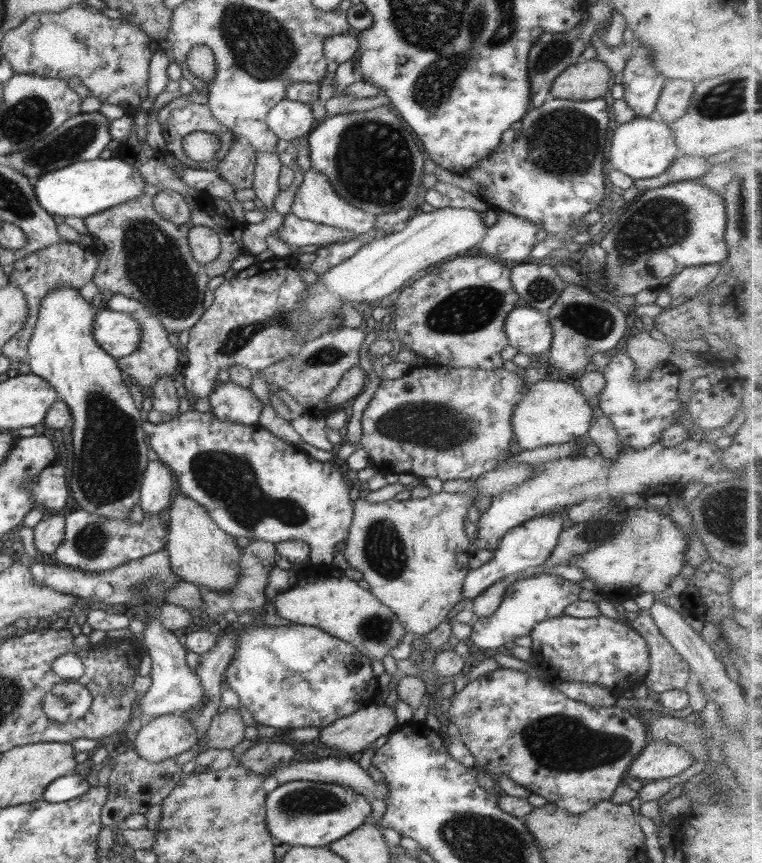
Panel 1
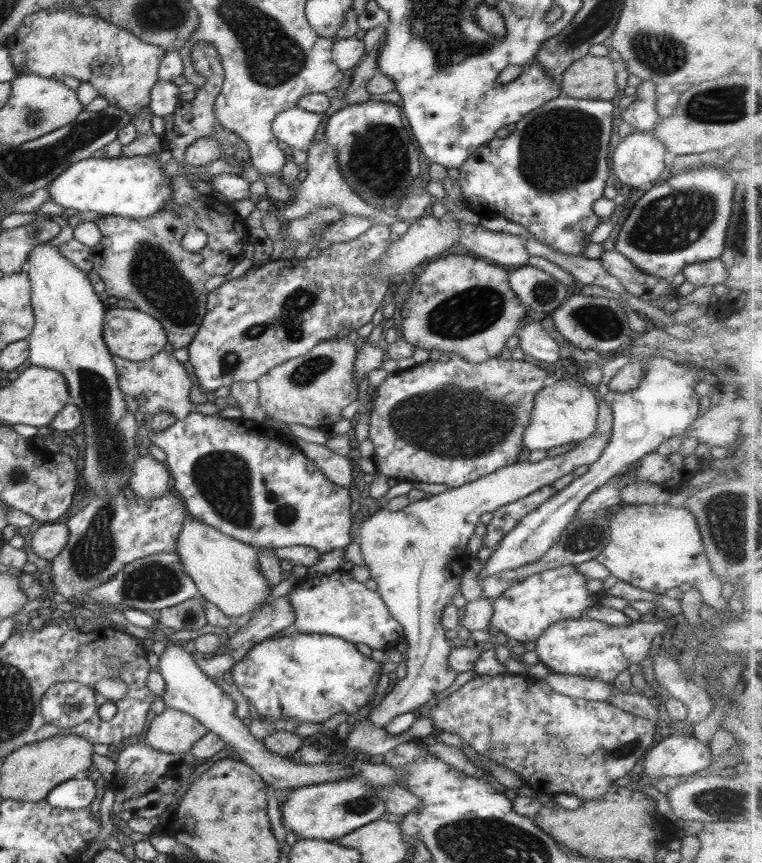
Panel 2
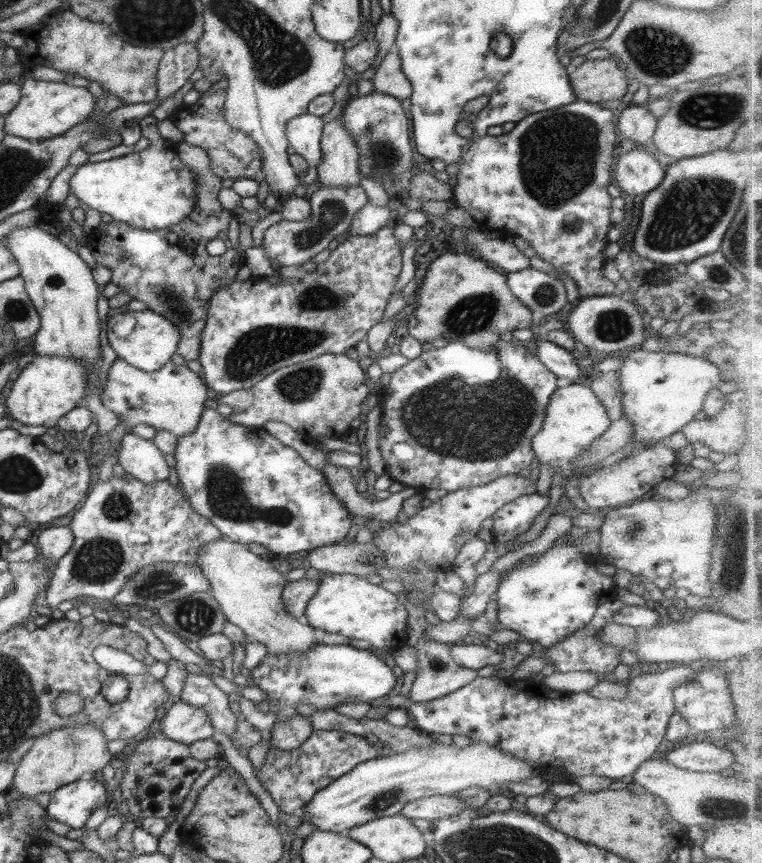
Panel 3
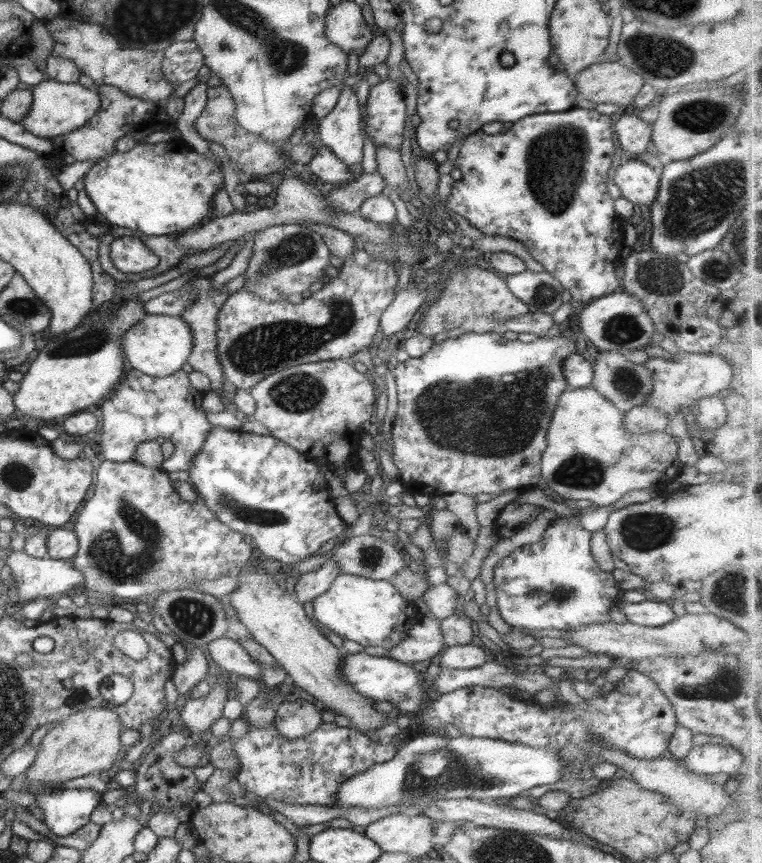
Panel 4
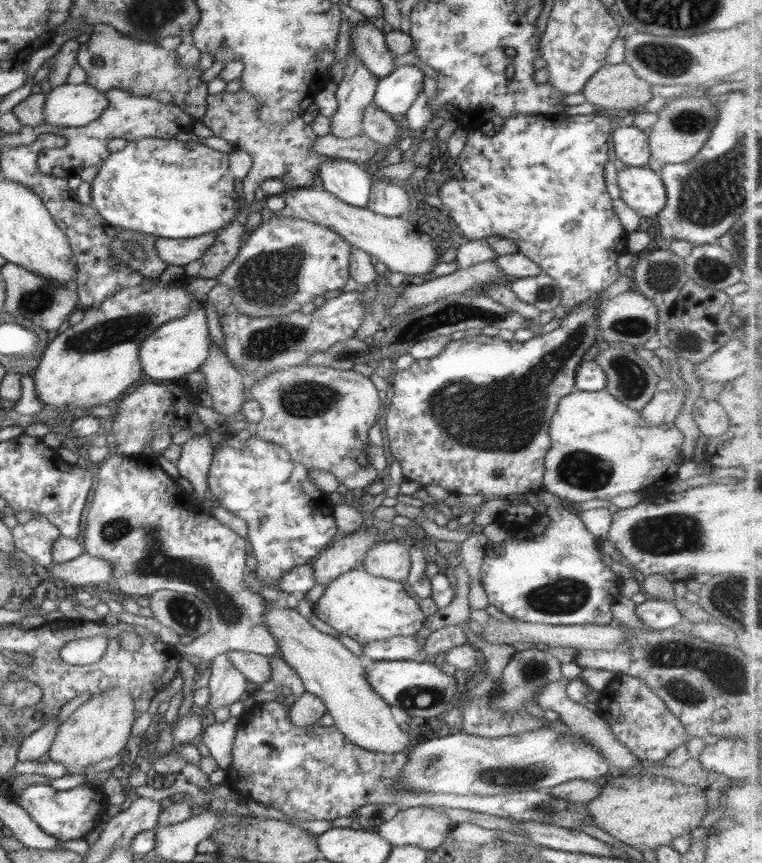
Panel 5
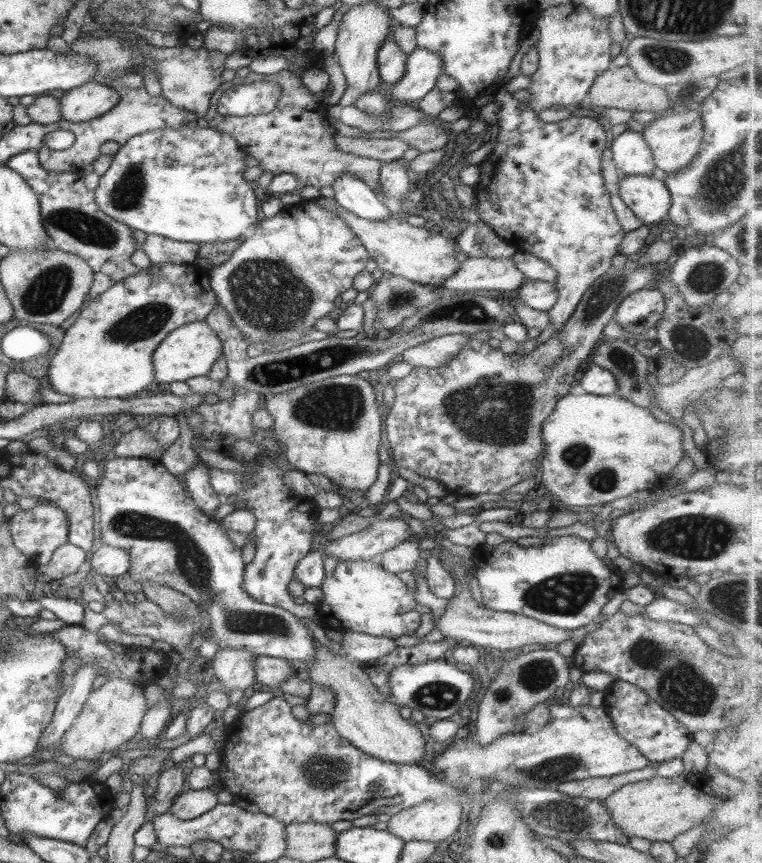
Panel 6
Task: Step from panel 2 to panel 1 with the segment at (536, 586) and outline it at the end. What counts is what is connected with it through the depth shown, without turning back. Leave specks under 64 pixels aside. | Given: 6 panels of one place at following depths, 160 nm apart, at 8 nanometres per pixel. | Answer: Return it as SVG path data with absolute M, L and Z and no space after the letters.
M555 573L534 574L514 582L504 594L501 605L490 616L474 618L470 640L480 649L498 649L518 636L528 636L540 621L564 615L564 609L579 600L582 589Z

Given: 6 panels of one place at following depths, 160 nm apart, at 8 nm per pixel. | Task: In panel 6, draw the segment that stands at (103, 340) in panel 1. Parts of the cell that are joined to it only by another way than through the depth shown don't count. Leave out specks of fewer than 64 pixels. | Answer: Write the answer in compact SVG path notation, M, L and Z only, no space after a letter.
M204 321L192 322L176 328L156 347L152 353L155 379L160 382L184 382L194 376L208 375L216 359L223 354L219 336Z

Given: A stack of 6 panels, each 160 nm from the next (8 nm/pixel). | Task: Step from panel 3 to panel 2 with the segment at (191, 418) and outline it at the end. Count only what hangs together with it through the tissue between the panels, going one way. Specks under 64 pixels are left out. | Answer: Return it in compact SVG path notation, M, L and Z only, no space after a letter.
M164 350L157 352L150 360L132 362L119 356L113 356L118 371L118 386L126 395L134 396L139 402L139 410L144 414L156 414L166 411L182 420L192 412L194 403L190 401L189 392L192 380L186 372L182 362L178 361L172 353Z

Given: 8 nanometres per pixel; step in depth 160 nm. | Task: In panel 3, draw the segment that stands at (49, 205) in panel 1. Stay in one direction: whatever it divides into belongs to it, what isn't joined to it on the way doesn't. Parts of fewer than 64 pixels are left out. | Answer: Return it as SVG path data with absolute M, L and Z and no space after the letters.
M145 117L139 122L141 135L150 140L148 148L131 152L112 160L100 162L87 161L80 165L76 173L70 178L70 190L81 204L93 208L101 214L109 214L114 220L146 230L160 230L173 224L181 223L188 218L196 202L196 175L192 169L184 166L177 155L176 143L168 142L159 135L155 117Z

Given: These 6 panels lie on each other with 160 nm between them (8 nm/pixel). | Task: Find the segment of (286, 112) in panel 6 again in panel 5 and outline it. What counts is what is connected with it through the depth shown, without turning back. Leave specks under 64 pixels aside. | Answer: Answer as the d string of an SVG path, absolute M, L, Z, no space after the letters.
M240 88L236 92L222 91L206 98L206 114L200 120L218 138L224 138L236 149L252 156L252 168L243 179L244 200L254 202L254 191L266 180L277 179L294 188L308 188L318 177L320 163L330 159L311 151L316 134L302 117L284 122L284 125L264 125L258 117L258 99Z

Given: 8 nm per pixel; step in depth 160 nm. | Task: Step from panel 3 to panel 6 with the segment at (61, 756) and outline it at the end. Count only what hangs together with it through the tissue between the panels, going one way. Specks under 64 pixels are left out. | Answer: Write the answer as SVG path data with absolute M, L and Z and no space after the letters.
M113 678L90 693L70 730L61 738L61 749L76 760L95 760L104 752L114 752L141 730L141 722L148 710L144 687L130 680Z

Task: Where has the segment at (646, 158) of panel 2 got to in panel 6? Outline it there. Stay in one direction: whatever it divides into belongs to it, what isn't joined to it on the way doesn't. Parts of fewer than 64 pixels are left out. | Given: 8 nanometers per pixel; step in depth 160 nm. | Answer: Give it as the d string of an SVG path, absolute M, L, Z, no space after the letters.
M621 175L620 198L646 224L666 224L671 195L665 183L653 176Z

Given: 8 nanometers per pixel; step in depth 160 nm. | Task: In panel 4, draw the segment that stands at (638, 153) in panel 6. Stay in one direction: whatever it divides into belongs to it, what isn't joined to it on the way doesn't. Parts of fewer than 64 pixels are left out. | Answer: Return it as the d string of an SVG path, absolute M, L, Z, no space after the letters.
M635 113L615 118L613 129L618 134L620 146L632 155L646 152L647 147L650 146L652 124L640 120Z

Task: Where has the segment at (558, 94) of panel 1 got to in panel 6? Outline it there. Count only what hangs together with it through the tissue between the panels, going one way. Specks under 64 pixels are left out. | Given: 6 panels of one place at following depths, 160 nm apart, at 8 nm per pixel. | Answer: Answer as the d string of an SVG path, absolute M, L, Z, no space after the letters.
M630 66L609 67L595 79L589 98L595 107L645 111L656 115L661 115L670 107L666 92L639 80Z

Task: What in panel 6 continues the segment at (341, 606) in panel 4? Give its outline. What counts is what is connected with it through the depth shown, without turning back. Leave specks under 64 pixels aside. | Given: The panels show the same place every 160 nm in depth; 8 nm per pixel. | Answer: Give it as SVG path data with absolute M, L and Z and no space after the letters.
M364 560L338 563L332 576L319 588L324 598L315 604L315 616L324 629L396 639L414 635L420 626L420 611L408 597L408 586L396 574L386 572L381 564Z

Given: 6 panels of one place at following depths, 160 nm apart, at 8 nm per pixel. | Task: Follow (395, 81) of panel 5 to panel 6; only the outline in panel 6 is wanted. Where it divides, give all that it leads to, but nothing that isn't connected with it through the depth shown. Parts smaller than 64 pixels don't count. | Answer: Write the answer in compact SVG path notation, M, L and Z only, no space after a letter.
M416 48L406 60L406 72L392 88L392 102L413 105L434 90L437 78L444 73L442 56L424 48Z

